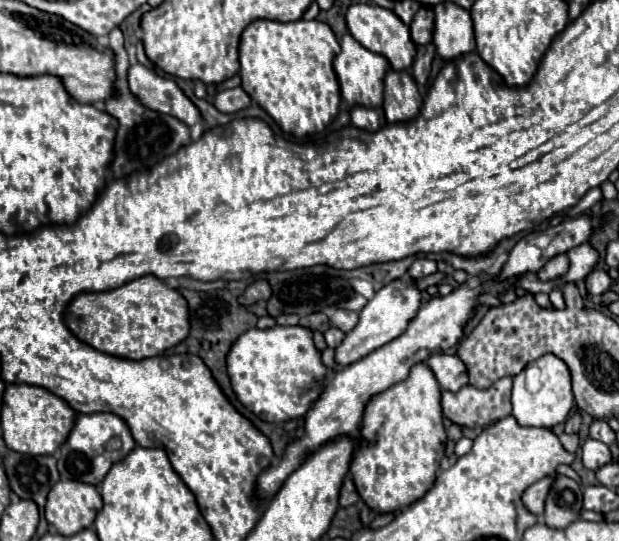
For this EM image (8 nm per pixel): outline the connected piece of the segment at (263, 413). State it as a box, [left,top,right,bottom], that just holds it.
[226,326,328,422]

